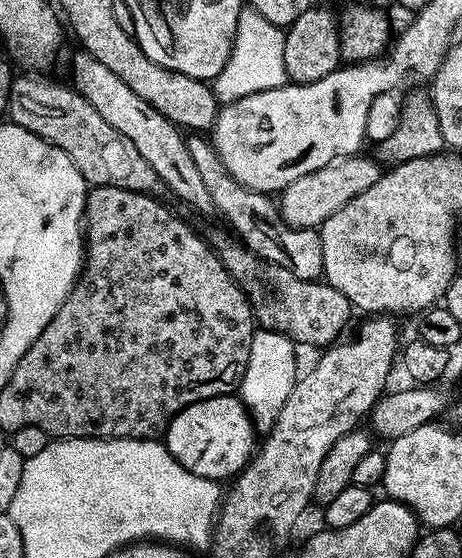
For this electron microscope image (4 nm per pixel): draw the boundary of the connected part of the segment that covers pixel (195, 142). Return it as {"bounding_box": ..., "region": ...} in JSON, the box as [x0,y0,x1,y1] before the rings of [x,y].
{"bounding_box":[188,134,320,268],"region":[[[196,134],[188,140],[190,158],[194,158],[194,166],[198,166],[198,174],[202,174],[202,182],[206,190],[210,190],[213,209],[228,219],[231,231],[242,241],[249,252],[256,253],[261,261],[276,264],[279,268],[292,268],[295,256],[301,256],[308,268],[317,267],[320,259],[320,238],[316,234],[297,234],[295,231],[272,232],[278,220],[278,204],[269,193],[255,192],[244,188],[222,167],[216,151],[203,135]]]}

